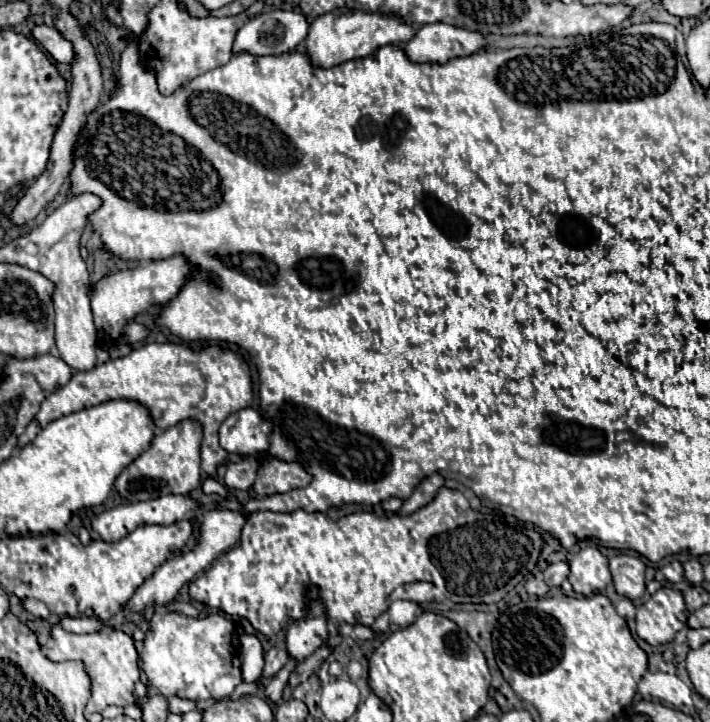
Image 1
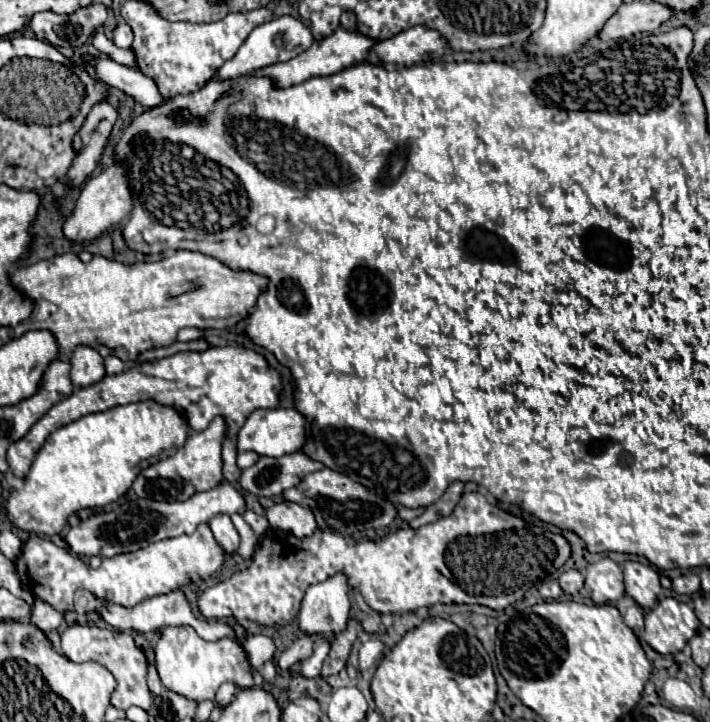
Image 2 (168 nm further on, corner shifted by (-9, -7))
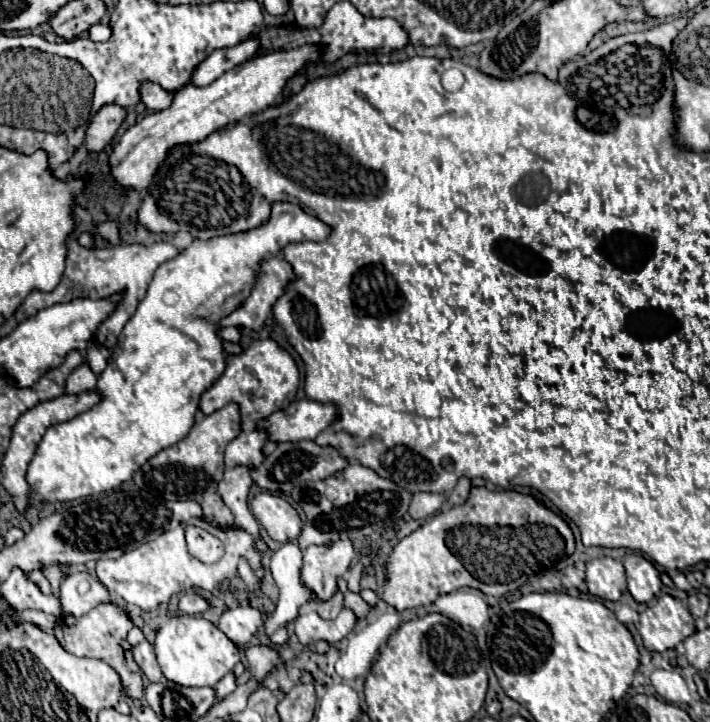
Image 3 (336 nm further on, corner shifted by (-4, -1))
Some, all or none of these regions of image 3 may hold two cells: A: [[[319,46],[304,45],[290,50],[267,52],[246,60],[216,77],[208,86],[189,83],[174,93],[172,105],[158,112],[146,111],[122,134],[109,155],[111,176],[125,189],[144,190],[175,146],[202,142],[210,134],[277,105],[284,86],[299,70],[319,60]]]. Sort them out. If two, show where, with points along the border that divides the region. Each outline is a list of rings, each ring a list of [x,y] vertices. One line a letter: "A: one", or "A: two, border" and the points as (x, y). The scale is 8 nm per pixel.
A: one

